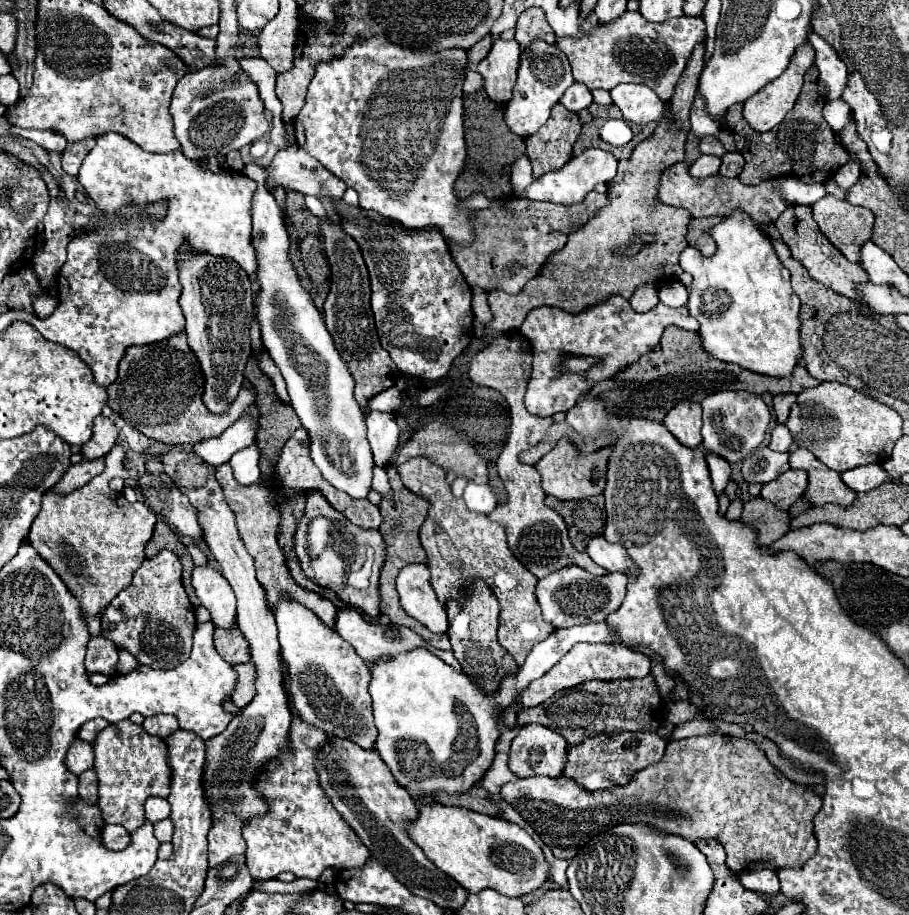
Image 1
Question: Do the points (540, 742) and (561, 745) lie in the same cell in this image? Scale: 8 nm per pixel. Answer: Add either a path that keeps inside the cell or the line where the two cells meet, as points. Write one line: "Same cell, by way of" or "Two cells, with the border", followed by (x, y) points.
Same cell, by way of (559, 739)

